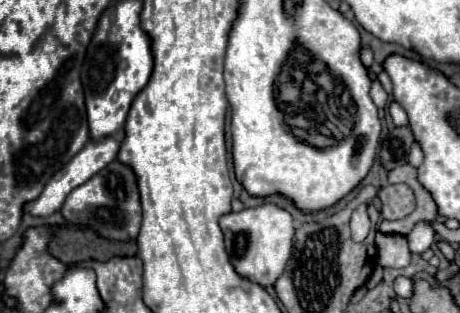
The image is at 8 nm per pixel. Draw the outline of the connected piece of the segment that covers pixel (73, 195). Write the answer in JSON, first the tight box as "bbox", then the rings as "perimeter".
{"bbox":[61,159,141,241],"perimeter":[[[115,159],[105,169],[101,169],[97,175],[93,175],[87,183],[75,187],[67,195],[61,213],[67,221],[93,227],[103,237],[121,239],[121,241],[135,239],[141,227],[141,201],[139,201],[135,171],[129,165]]]}

